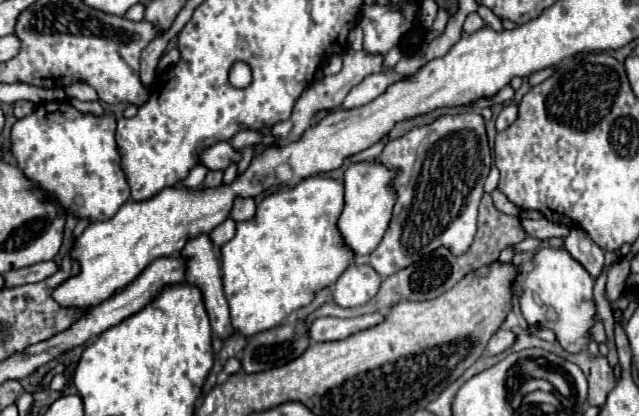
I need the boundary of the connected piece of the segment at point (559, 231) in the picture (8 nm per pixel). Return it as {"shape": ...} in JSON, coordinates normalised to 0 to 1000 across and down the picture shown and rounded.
{"shape":[[[812,526],[815,531],[815,546],[818,555],[828,565],[828,570],[840,570],[840,575],[862,575],[862,570],[887,570],[890,550],[884,541],[872,541],[872,536],[862,536],[856,526]]]}

